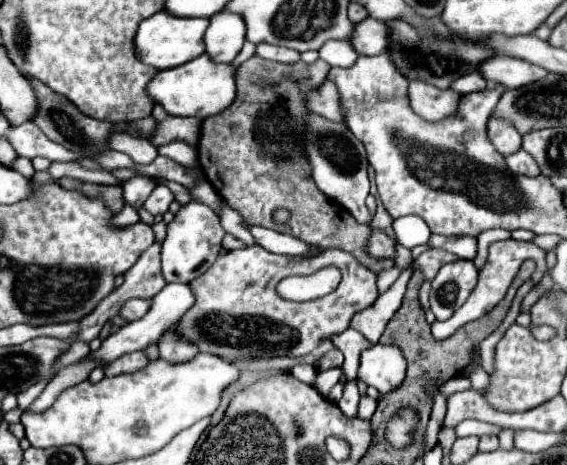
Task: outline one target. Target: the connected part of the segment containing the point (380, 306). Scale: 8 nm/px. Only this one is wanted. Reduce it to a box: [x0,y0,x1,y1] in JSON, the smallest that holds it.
[350,268,412,344]

